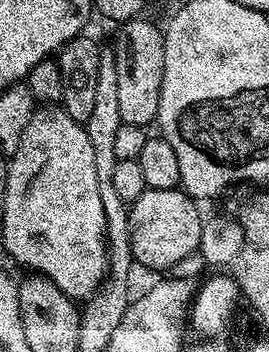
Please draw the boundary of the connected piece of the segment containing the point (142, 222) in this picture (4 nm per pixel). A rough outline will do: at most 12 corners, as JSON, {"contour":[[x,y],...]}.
{"contour":[[183,189],[128,211],[132,257],[171,271],[197,253],[202,217]]}

